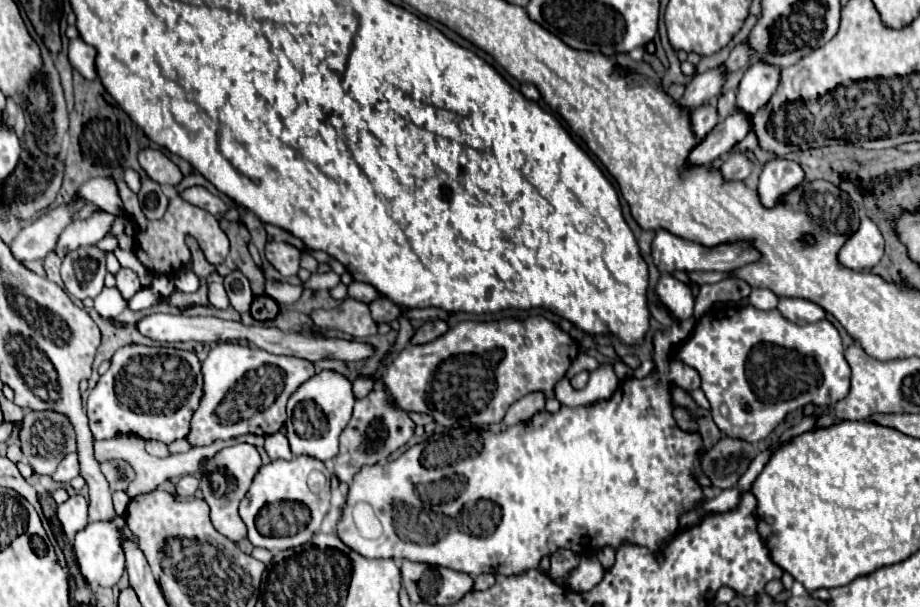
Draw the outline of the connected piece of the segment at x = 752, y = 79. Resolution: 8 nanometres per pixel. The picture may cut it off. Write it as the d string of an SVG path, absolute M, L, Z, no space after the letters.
M762 61L750 65L736 91L736 109L750 115L764 107L772 93L776 91L778 79L780 79L778 67L766 65Z

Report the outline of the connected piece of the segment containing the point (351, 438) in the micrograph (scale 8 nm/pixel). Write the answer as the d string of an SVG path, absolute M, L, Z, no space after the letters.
M374 387L366 397L356 401L352 419L340 435L340 453L334 457L334 475L342 483L352 483L352 477L364 465L376 465L386 461L390 453L408 443L412 433L414 421L404 411L396 411L396 407L388 403L388 393L382 387Z

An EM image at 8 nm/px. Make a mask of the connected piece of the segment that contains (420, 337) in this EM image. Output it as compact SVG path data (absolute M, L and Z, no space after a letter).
M428 321L428 323L424 323L418 331L416 331L416 335L412 337L412 343L414 345L422 345L422 343L430 343L430 341L434 341L434 339L438 339L440 335L444 335L448 331L448 323L446 321Z

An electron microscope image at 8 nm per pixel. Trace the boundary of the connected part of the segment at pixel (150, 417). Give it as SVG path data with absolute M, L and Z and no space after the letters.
M130 343L112 355L110 369L88 395L90 431L98 431L98 439L132 433L142 439L174 443L188 437L192 411L200 405L200 395L204 395L204 375L202 361L194 351Z

